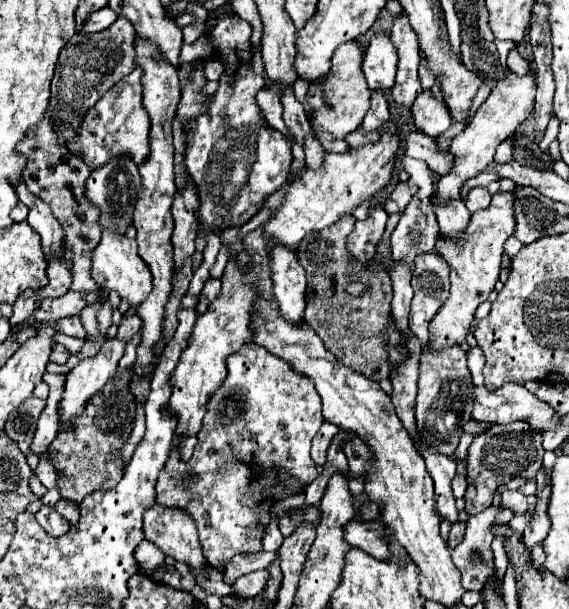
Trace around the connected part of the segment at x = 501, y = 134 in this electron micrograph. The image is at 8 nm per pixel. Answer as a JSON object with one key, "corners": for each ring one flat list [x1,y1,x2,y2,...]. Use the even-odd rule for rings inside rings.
{"corners":[[533,70,525,76,517,76,517,74,507,74,501,80,497,80,497,84,493,86,489,98,477,108,475,116,471,118,471,122,467,124,467,128,453,138,449,152,455,154,455,166,451,168,449,174,439,178,437,190,439,196,437,200,457,200,461,186,465,184,465,180,473,178,475,174,483,172,491,162,493,162,493,154,495,148,509,136,513,136,517,132,517,128,527,120,527,116,533,110,533,102,535,102,535,76]]}

